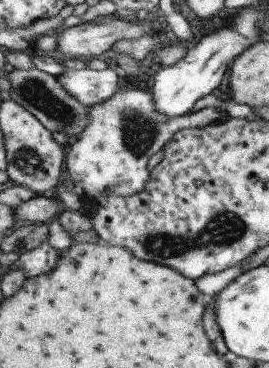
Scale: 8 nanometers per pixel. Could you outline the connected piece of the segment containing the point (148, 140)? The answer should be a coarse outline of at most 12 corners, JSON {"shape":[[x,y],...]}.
{"shape":[[127,76],[88,106],[68,172],[80,199],[134,196],[178,130],[230,119],[200,107],[168,118]]}

